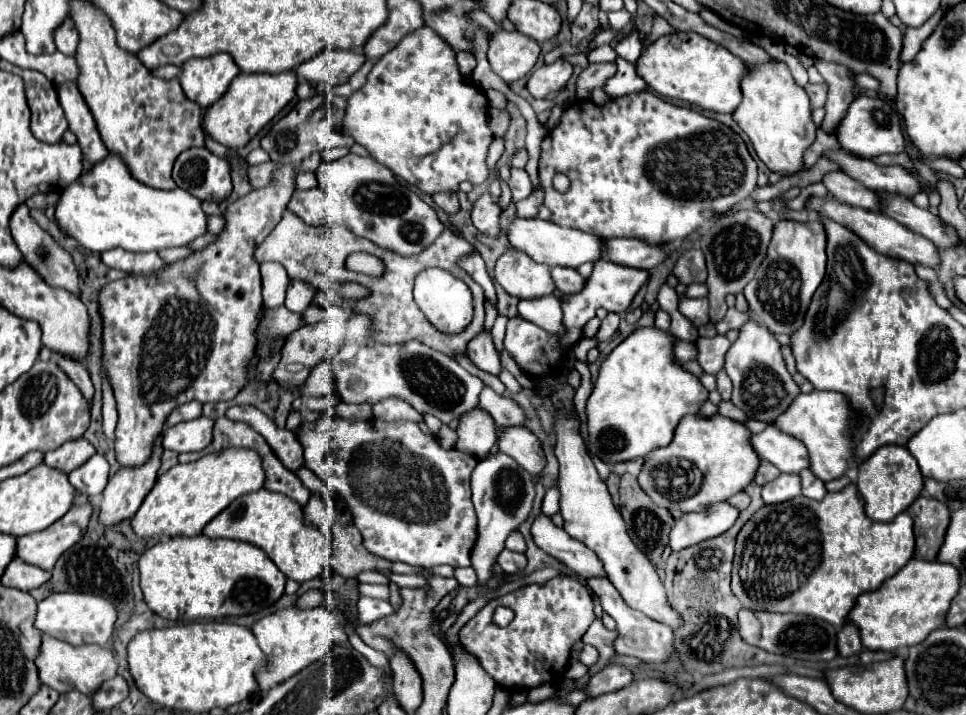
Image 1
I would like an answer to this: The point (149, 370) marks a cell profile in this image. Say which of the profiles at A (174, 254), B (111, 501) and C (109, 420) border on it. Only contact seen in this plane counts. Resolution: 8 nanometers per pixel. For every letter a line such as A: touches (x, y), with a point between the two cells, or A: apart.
A: touches (180, 259)
B: touches (152, 448)
C: touches (115, 405)

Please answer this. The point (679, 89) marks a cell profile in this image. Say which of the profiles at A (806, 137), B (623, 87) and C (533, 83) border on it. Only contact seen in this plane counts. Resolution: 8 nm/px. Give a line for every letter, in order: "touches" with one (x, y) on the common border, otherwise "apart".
A: touches (740, 88)
B: touches (640, 76)
C: apart

